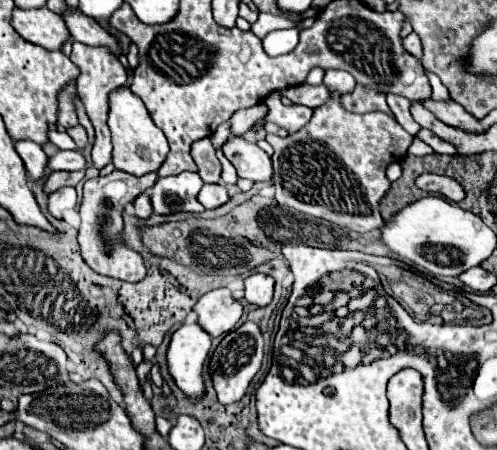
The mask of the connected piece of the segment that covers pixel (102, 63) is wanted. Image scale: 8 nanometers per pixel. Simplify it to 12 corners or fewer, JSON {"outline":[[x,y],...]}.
{"outline":[[72,41],[78,97],[96,139],[92,161],[112,161],[108,93],[128,79],[110,49]]}

